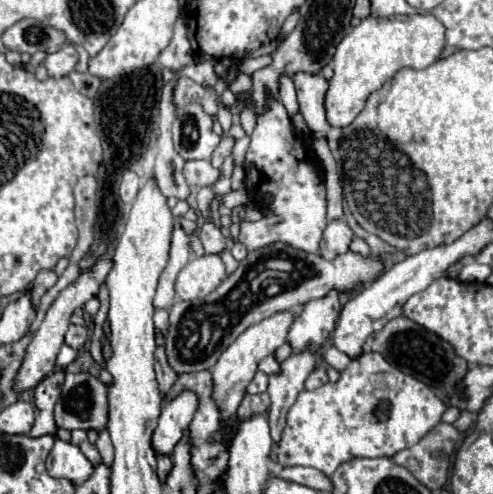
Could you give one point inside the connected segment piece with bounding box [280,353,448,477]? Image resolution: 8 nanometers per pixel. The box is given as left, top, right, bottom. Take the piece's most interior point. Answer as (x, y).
(373, 410)

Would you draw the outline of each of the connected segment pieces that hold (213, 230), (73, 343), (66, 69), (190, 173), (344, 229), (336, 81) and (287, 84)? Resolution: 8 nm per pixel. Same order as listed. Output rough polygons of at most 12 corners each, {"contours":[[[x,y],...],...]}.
{"contours":[[[206,221],[200,241],[206,253],[220,255],[226,239],[220,229]],[[70,325],[66,343],[72,349],[84,347],[88,341],[86,327]],[[72,45],[46,55],[50,77],[66,77],[76,67]],[[188,161],[184,177],[190,187],[212,187],[222,171],[210,161]],[[330,221],[320,241],[324,259],[348,251],[354,233],[346,221]],[[430,13],[366,17],[336,47],[332,127],[446,45]],[[290,77],[280,81],[280,101],[292,119],[298,113],[296,89]]]}

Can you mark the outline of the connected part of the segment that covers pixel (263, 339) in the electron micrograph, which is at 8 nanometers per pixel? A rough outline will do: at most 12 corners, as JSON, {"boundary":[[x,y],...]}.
{"boundary":[[280,311],[248,327],[214,365],[214,401],[232,419],[258,363],[286,343]]}

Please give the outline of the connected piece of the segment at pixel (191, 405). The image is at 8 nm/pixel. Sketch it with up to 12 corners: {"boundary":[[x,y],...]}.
{"boundary":[[192,391],[166,401],[152,433],[156,455],[172,455],[188,431],[198,397]]}

